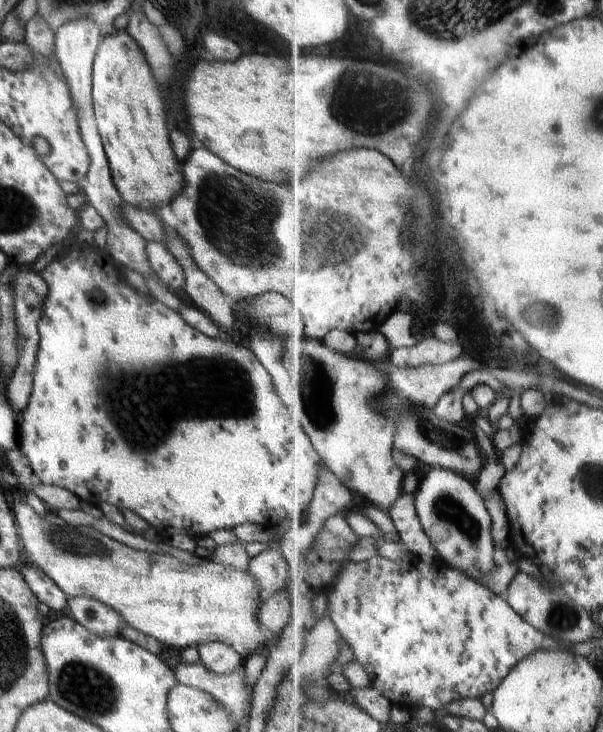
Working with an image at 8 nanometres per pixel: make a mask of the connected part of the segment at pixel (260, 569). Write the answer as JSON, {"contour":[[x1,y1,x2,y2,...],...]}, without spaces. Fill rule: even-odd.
{"contour":[[277,547,264,550,250,560,247,572,256,582,262,597,283,592,291,567]]}

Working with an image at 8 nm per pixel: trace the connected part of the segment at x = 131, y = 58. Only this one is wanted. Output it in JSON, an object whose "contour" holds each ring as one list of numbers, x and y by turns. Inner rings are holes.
{"contour":[[124,29,100,38,93,61,91,98,97,134,121,200,146,210,169,204,184,187,182,164,176,162,170,148,164,102,152,68]]}

